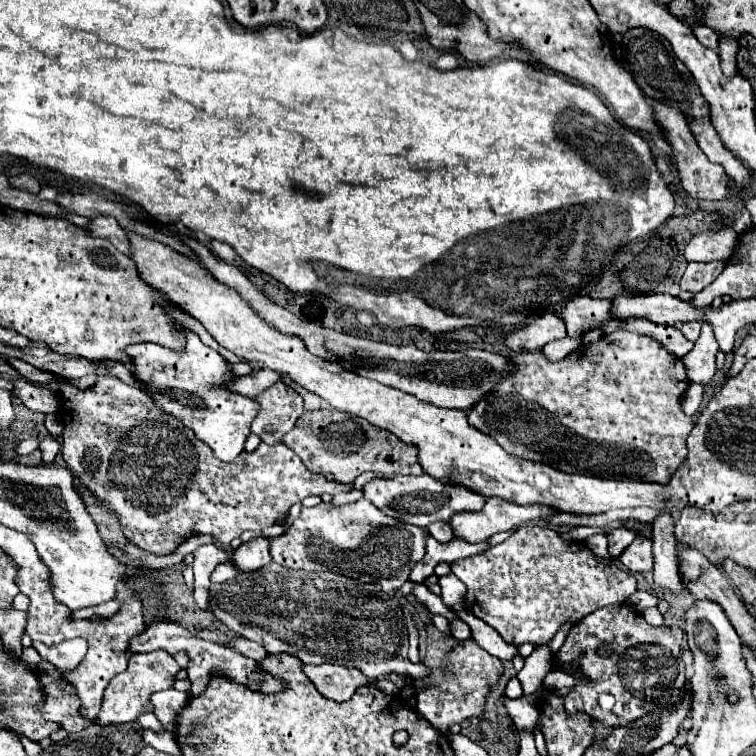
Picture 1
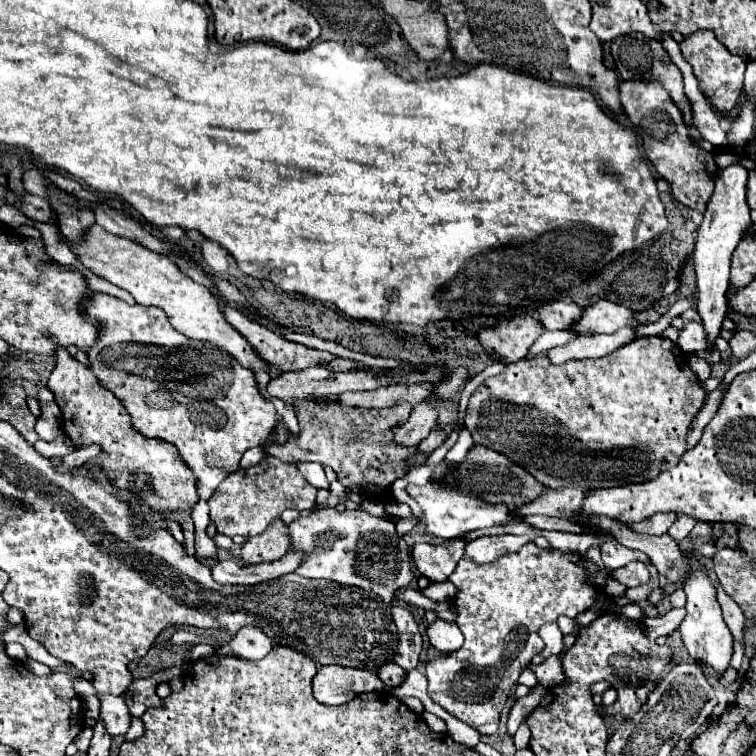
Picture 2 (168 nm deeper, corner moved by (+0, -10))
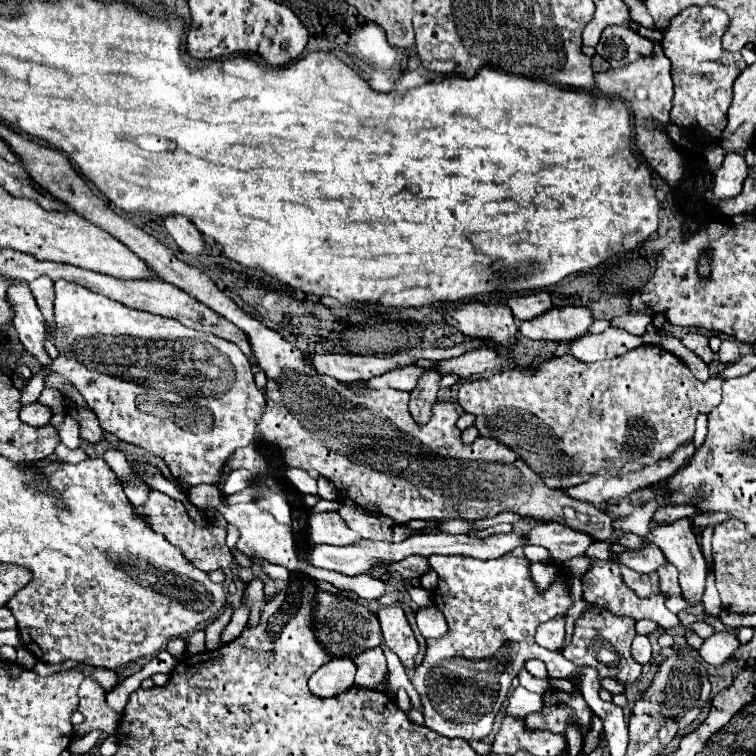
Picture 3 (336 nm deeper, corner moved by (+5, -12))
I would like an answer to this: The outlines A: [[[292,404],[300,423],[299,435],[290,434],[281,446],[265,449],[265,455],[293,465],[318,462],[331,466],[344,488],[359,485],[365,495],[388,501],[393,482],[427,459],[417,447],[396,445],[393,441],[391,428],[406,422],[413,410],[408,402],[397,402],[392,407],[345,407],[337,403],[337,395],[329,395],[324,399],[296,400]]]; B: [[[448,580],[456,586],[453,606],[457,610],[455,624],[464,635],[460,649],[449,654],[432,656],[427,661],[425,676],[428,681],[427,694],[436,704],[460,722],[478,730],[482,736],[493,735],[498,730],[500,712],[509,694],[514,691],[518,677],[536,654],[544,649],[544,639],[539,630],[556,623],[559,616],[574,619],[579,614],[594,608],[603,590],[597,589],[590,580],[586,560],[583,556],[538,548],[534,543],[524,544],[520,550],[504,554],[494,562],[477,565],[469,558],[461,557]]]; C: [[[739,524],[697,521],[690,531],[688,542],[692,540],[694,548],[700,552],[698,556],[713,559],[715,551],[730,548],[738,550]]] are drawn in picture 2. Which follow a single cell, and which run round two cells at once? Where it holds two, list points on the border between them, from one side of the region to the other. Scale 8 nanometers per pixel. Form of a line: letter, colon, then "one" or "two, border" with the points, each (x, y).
A: one
B: one
C: one

